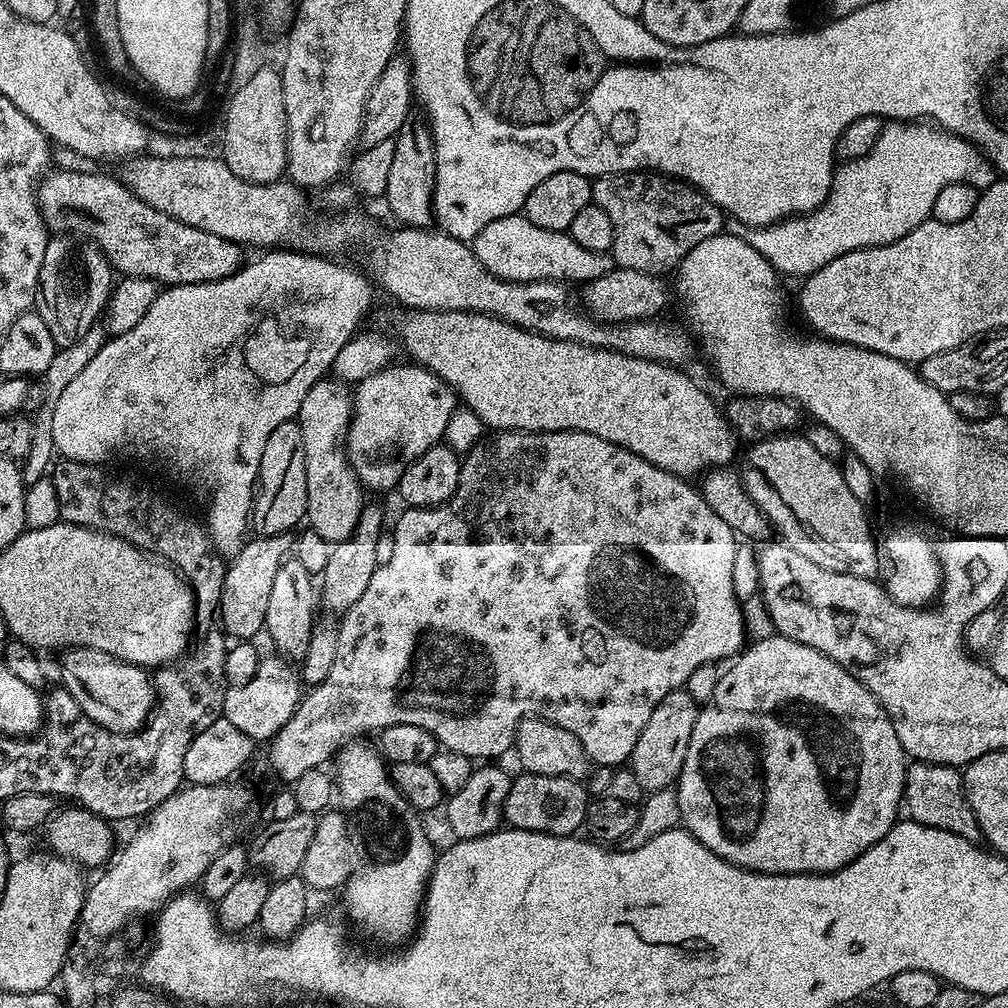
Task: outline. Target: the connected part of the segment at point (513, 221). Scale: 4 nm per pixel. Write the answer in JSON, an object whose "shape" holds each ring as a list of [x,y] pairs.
{"shape":[[[522,214],[498,218],[490,222],[471,241],[470,247],[475,252],[478,262],[490,274],[508,281],[509,284],[525,284],[539,280],[558,280],[561,282],[587,282],[605,276],[614,266],[614,261],[606,252],[586,250],[586,246],[578,246],[574,238],[567,232],[542,230],[542,226],[534,226]]]}

